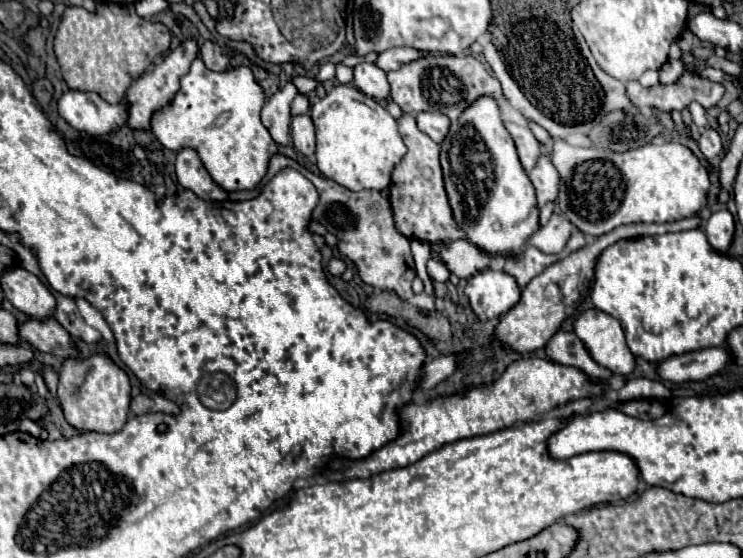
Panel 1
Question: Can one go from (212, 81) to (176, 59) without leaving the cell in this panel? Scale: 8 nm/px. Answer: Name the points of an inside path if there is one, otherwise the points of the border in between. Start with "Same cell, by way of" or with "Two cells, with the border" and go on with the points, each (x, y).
Two cells, with the border (170, 102), (170, 99), (173, 99), (173, 96), (177, 93), (181, 76), (185, 75), (186, 71), (189, 71), (192, 62), (199, 55)

